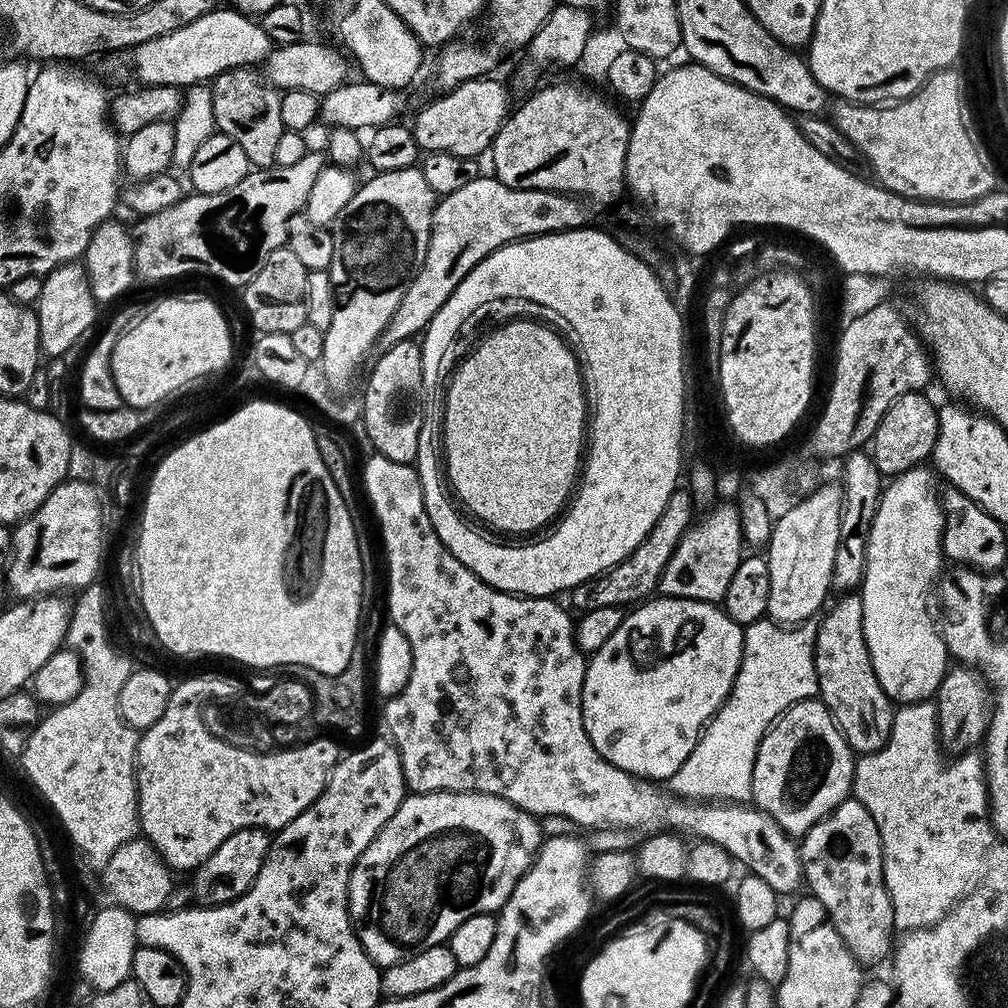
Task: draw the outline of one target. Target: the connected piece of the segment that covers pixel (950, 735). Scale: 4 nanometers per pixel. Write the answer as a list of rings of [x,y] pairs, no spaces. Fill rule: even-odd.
[[[949,667],[948,673],[945,674],[938,686],[934,703],[936,706],[936,726],[945,753],[963,754],[975,749],[983,741],[984,733],[987,732],[988,724],[992,720],[994,696],[987,681],[975,667]]]

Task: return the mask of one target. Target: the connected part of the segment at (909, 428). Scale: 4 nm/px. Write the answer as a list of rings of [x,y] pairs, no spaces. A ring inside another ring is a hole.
[[[923,391],[902,394],[888,407],[882,422],[878,422],[870,441],[870,455],[881,476],[901,476],[906,470],[923,465],[931,457],[938,438],[939,414],[937,405],[932,405],[924,395]]]

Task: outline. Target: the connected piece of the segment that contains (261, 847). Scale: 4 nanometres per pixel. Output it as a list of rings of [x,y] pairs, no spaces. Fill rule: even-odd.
[[[243,828],[230,834],[230,838],[226,838],[226,842],[222,842],[222,846],[218,846],[218,850],[214,850],[214,854],[210,854],[210,858],[191,873],[195,903],[200,906],[225,904],[246,894],[246,890],[254,886],[271,851],[272,836],[263,828]]]

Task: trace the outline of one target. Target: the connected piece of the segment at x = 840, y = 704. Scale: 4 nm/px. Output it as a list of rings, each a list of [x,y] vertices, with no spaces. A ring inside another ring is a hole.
[[[844,594],[836,599],[840,600],[833,599],[832,609],[830,604],[819,617],[816,629],[816,677],[820,687],[818,699],[828,708],[853,753],[876,752],[888,741],[894,704],[882,690],[878,674],[874,674],[864,637],[859,595]]]

